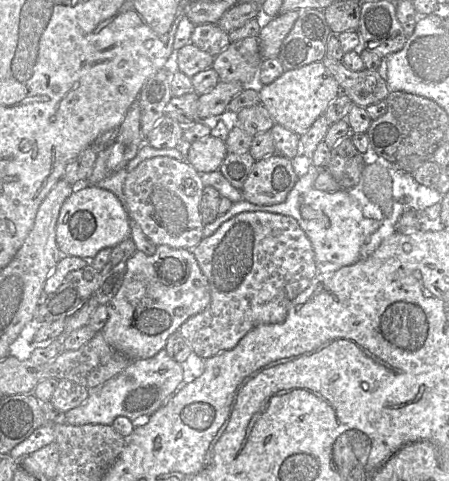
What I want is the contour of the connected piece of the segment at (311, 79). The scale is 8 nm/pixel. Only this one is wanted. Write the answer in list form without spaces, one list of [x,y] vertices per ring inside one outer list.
[[[322,61],[313,62],[293,70],[285,70],[283,74],[268,85],[259,90],[260,103],[267,109],[275,124],[279,124],[294,132],[298,136],[304,135],[316,121],[324,114],[328,106],[340,95],[339,84],[324,66]]]

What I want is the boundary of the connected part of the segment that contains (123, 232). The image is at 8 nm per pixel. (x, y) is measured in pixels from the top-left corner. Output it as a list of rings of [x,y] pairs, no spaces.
[[[81,184],[65,200],[56,225],[56,241],[63,256],[91,261],[101,249],[114,248],[131,237],[130,217],[121,200],[96,185]]]

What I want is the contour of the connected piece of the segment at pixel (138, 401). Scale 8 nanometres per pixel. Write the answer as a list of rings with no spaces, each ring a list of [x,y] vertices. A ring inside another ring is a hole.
[[[165,349],[145,360],[132,360],[118,376],[101,386],[89,389],[89,396],[78,407],[65,412],[65,423],[69,425],[111,425],[118,416],[129,418],[135,425],[153,413],[183,385],[184,371],[181,363],[172,359]]]

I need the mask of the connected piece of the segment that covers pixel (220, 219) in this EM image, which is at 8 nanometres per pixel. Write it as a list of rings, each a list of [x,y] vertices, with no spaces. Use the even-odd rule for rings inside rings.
[[[312,164],[308,172],[296,181],[286,200],[274,205],[255,205],[247,202],[243,199],[241,191],[234,188],[218,170],[200,173],[204,186],[214,187],[220,193],[221,198],[225,197],[233,202],[233,205],[228,212],[223,215],[219,215],[213,222],[204,225],[204,238],[215,233],[224,222],[242,212],[260,211],[276,213],[290,216],[298,222],[299,226],[305,232],[307,238],[312,244],[315,260],[318,264],[318,272],[330,272],[356,263],[360,259],[360,250],[362,246],[380,227],[381,221],[366,218],[363,215],[362,207],[356,199],[349,195],[347,191],[338,190],[335,192],[323,192],[315,189],[314,182],[321,172],[320,170],[321,169]],[[302,205],[307,205],[312,207],[314,210],[322,211],[329,219],[328,226],[320,226],[317,219],[307,220],[303,218],[301,214]]]

